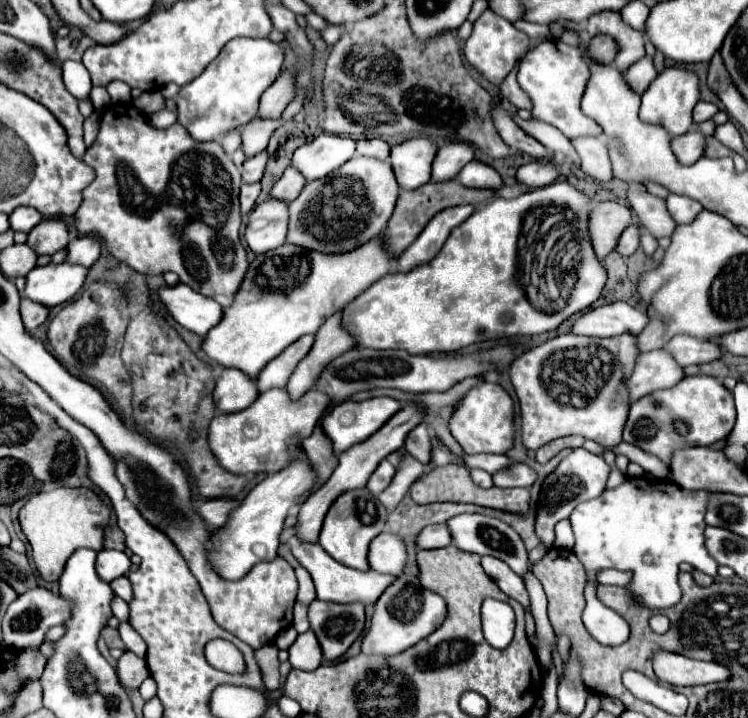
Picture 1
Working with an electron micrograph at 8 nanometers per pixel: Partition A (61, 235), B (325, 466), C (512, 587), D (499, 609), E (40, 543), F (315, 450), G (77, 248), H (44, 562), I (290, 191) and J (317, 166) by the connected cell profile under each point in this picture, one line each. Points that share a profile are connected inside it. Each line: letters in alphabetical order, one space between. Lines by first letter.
A
B F
C
D
E H
G
I
J

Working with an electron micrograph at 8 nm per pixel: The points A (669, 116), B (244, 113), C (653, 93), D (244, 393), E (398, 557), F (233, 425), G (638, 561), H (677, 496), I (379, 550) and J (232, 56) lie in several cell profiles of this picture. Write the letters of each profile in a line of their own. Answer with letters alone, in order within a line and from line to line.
A C
B J
D
E I
F
G H

